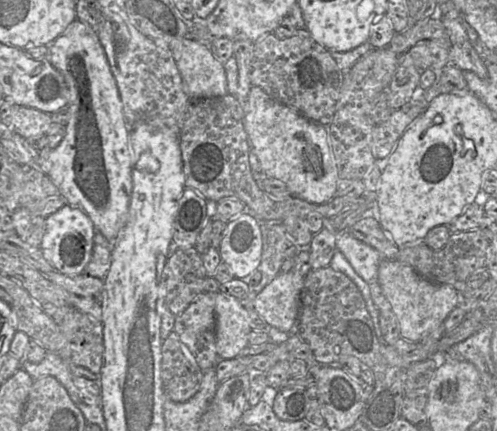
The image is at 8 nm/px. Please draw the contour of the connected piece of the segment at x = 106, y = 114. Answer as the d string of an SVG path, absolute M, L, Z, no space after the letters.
M78 19L70 23L66 31L51 43L45 58L60 71L66 82L69 120L65 136L57 147L38 150L40 156L37 168L51 179L68 204L83 210L92 220L96 231L113 242L126 223L133 187L130 127L123 113L116 80L97 32L88 23Z

